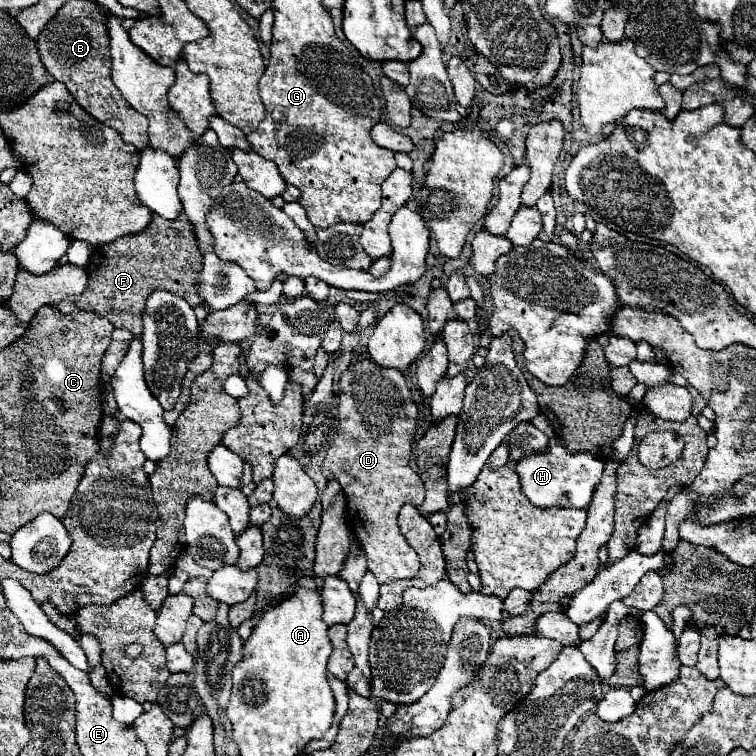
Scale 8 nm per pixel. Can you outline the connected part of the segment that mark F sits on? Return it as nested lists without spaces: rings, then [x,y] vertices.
[[[186,214],[178,220],[164,220],[152,216],[152,222],[138,234],[120,236],[110,244],[98,246],[98,252],[90,258],[90,282],[84,294],[72,296],[56,304],[64,314],[78,310],[90,310],[104,316],[114,328],[124,328],[134,336],[142,334],[142,312],[144,302],[154,290],[168,290],[184,298],[190,306],[200,306],[204,300],[198,296],[196,282],[202,268],[202,252],[194,234],[192,222]]]

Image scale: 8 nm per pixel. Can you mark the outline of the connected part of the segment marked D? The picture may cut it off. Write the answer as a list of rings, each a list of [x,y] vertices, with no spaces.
[[[358,362],[350,366],[346,372],[342,372],[338,382],[338,398],[340,398],[340,432],[334,438],[332,446],[328,448],[328,454],[322,462],[322,474],[326,480],[338,480],[346,502],[348,502],[348,526],[360,546],[366,552],[368,558],[368,570],[376,576],[380,584],[400,580],[400,578],[412,578],[418,568],[420,560],[414,552],[414,548],[400,536],[398,530],[398,512],[402,504],[414,504],[420,506],[424,502],[424,486],[416,472],[410,468],[410,456],[412,456],[412,444],[414,444],[414,432],[416,432],[416,418],[418,408],[412,402],[410,390],[406,386],[406,380],[400,370],[392,368],[380,368],[374,362]]]

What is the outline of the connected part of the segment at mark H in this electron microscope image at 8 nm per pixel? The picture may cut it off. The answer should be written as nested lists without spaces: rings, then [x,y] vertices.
[[[556,436],[548,440],[548,448],[544,452],[524,456],[516,462],[516,472],[520,474],[522,490],[528,500],[538,508],[550,508],[550,502],[564,498],[562,494],[594,494],[594,488],[602,478],[602,470],[604,460],[598,460],[586,452],[570,454]]]

